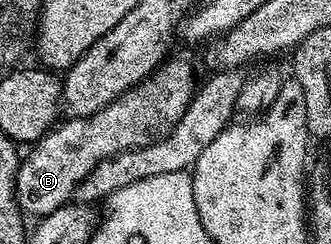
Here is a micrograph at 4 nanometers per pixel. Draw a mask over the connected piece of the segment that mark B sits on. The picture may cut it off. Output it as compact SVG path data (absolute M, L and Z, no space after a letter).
M165 59L164 63L148 79L137 84L130 91L123 92L118 99L110 102L102 110L89 116L65 119L64 125L61 123L59 126L53 127L48 135L36 141L34 147L29 151L33 152L29 156L23 157L16 175L16 200L29 217L46 217L52 211L69 203L75 197L80 183L108 156L130 151L131 148L145 148L170 134L172 127L180 121L182 114L188 108L188 103L192 100L198 87L198 81L192 77L191 62L172 59Z

